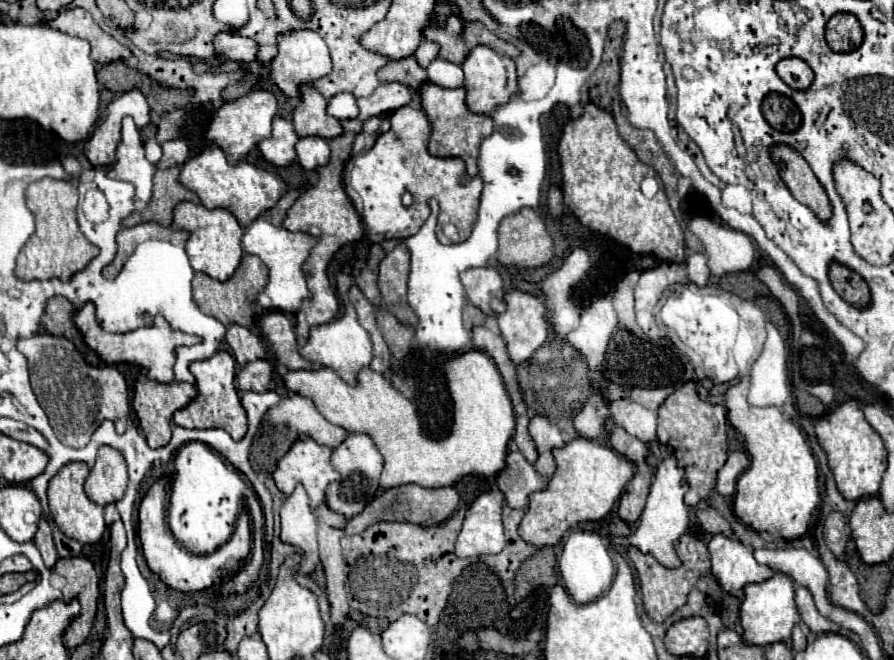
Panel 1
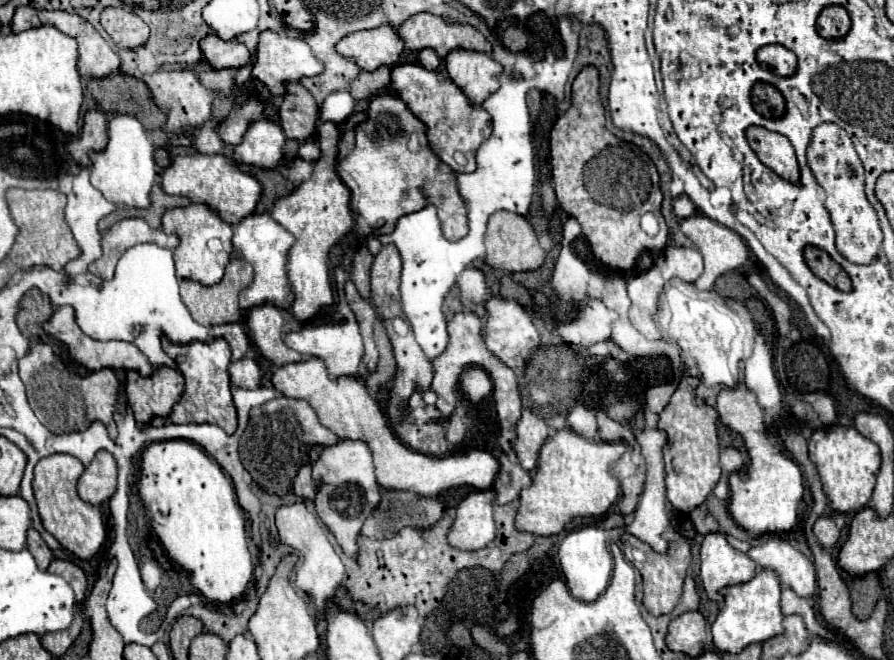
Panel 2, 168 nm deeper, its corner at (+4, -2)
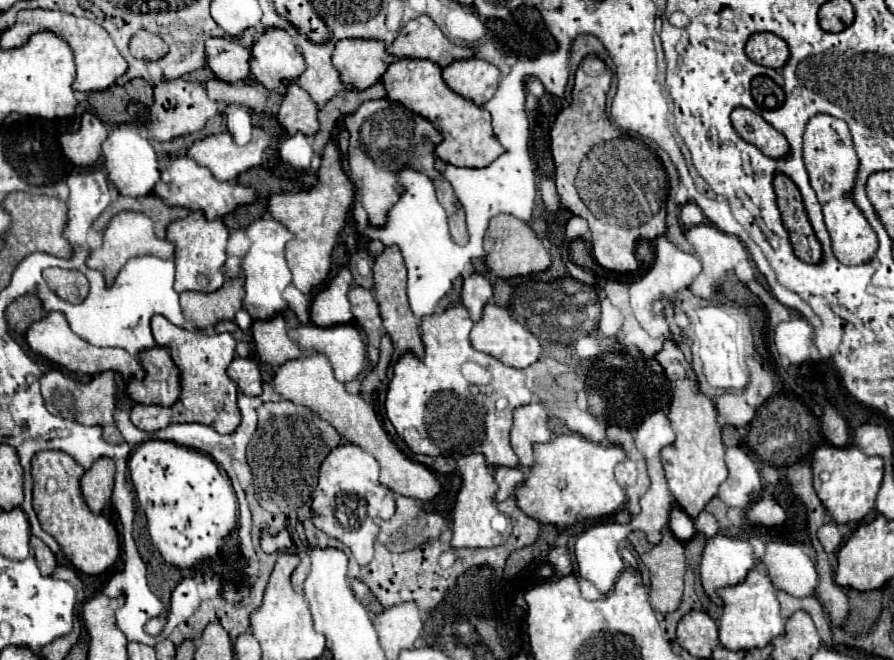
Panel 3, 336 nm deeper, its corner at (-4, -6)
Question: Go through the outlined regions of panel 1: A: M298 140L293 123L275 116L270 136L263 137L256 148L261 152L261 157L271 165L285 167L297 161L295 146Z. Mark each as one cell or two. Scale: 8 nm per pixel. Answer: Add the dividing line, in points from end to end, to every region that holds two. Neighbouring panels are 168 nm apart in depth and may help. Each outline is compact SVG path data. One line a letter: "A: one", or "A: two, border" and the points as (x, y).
A: one

